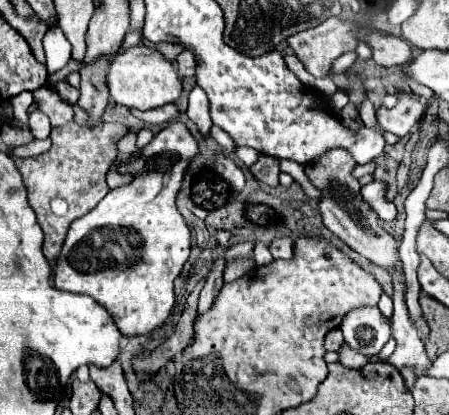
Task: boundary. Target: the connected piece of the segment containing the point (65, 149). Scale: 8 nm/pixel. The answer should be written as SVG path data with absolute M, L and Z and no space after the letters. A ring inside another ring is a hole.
M103 122L95 128L85 126L53 126L51 130L51 148L45 154L29 156L29 158L17 158L11 150L7 150L9 158L15 162L15 166L21 172L23 184L27 188L27 200L33 208L37 222L43 230L43 254L49 262L53 262L55 254L59 254L63 240L67 236L67 230L75 218L81 218L83 214L91 212L99 200L107 196L111 190L105 182L107 170L111 162L117 156L115 142L125 136L129 128L121 122ZM61 198L67 204L65 214L55 214L51 210L51 202Z

